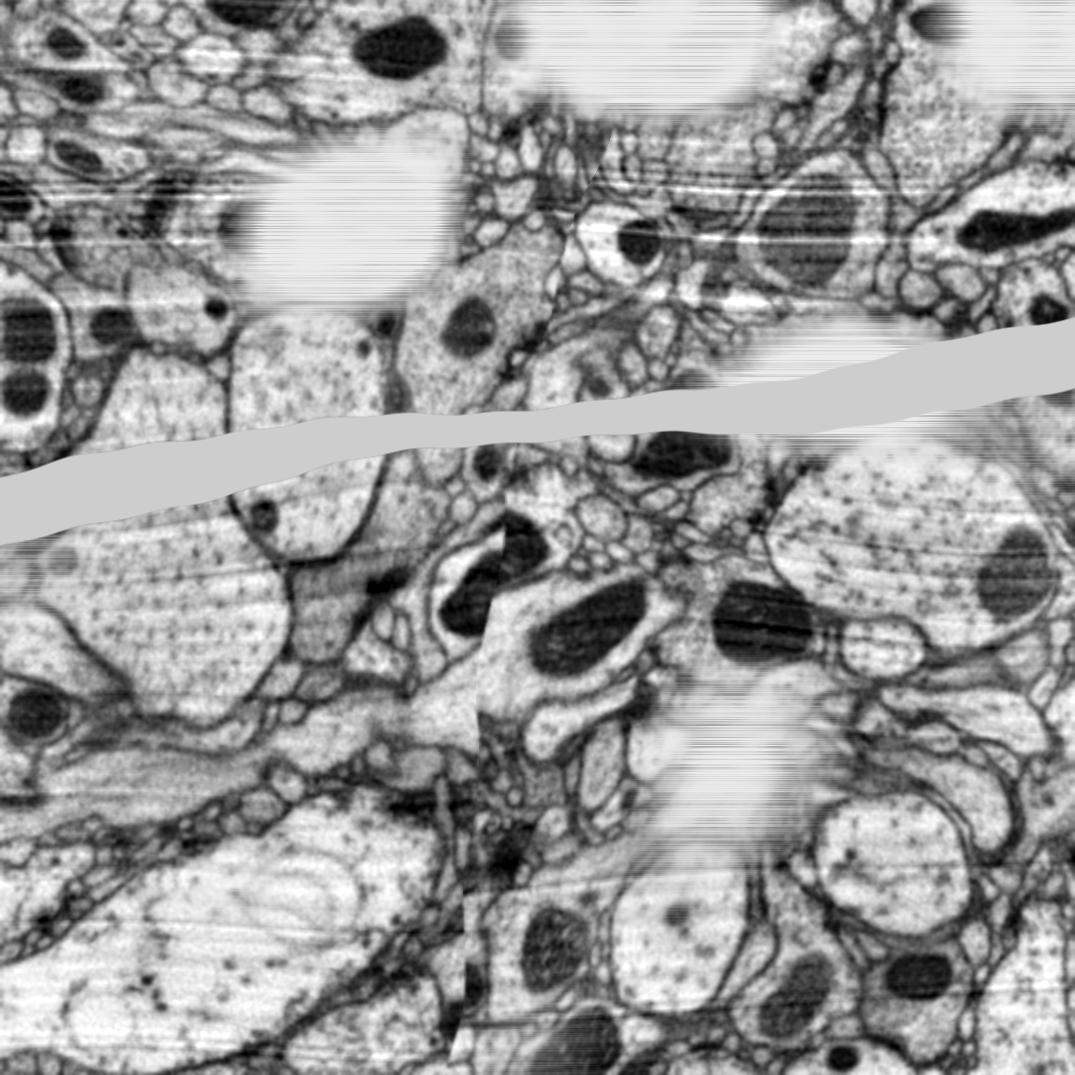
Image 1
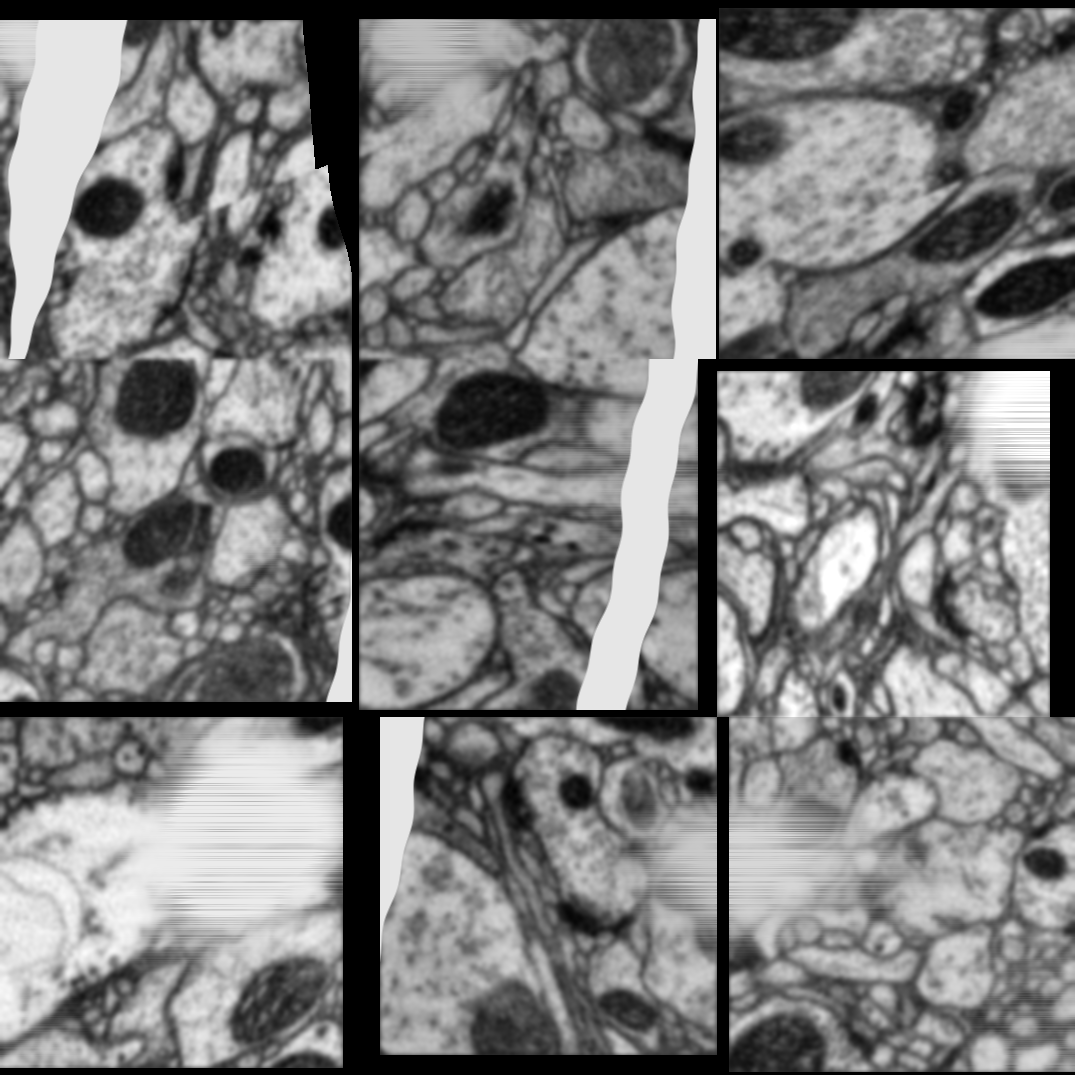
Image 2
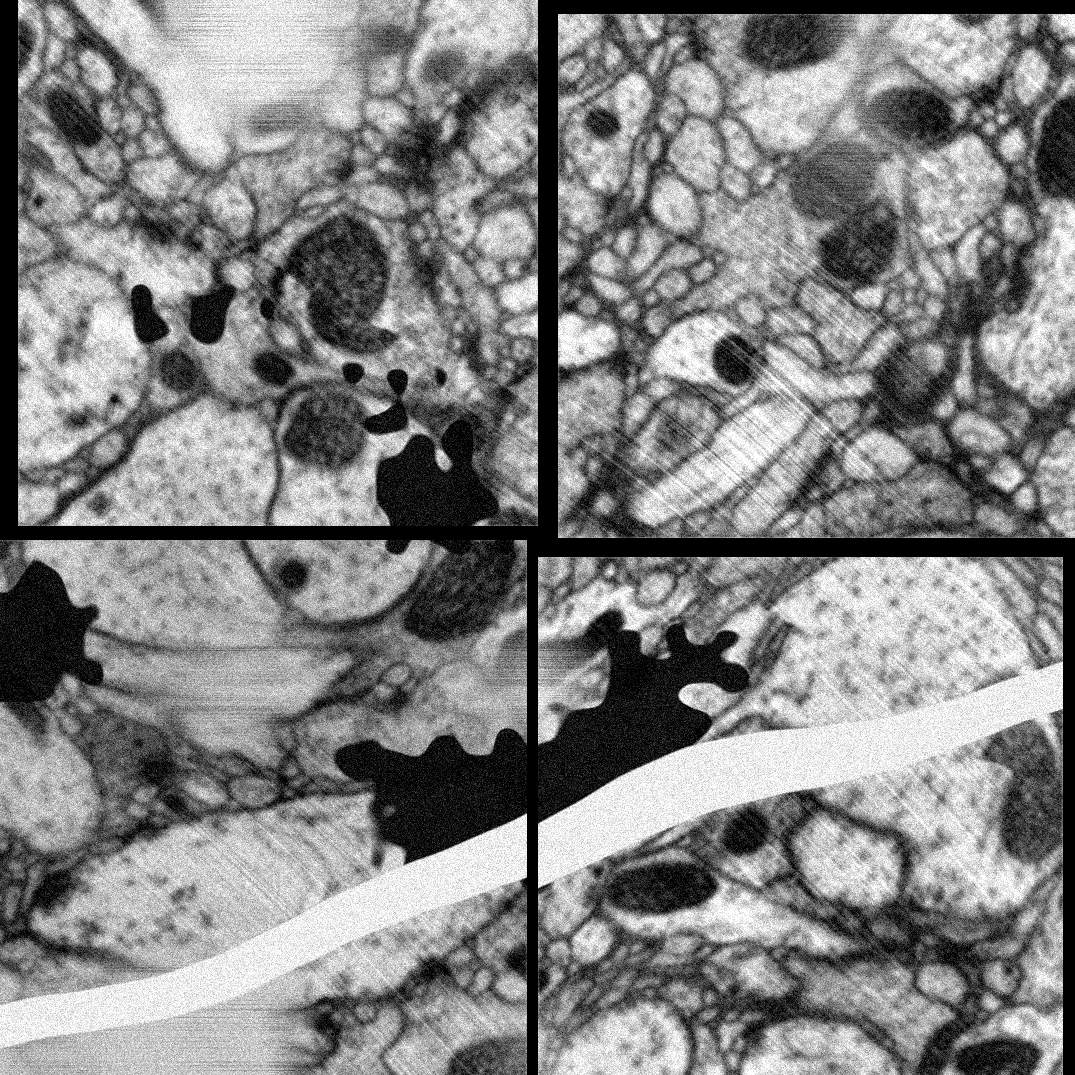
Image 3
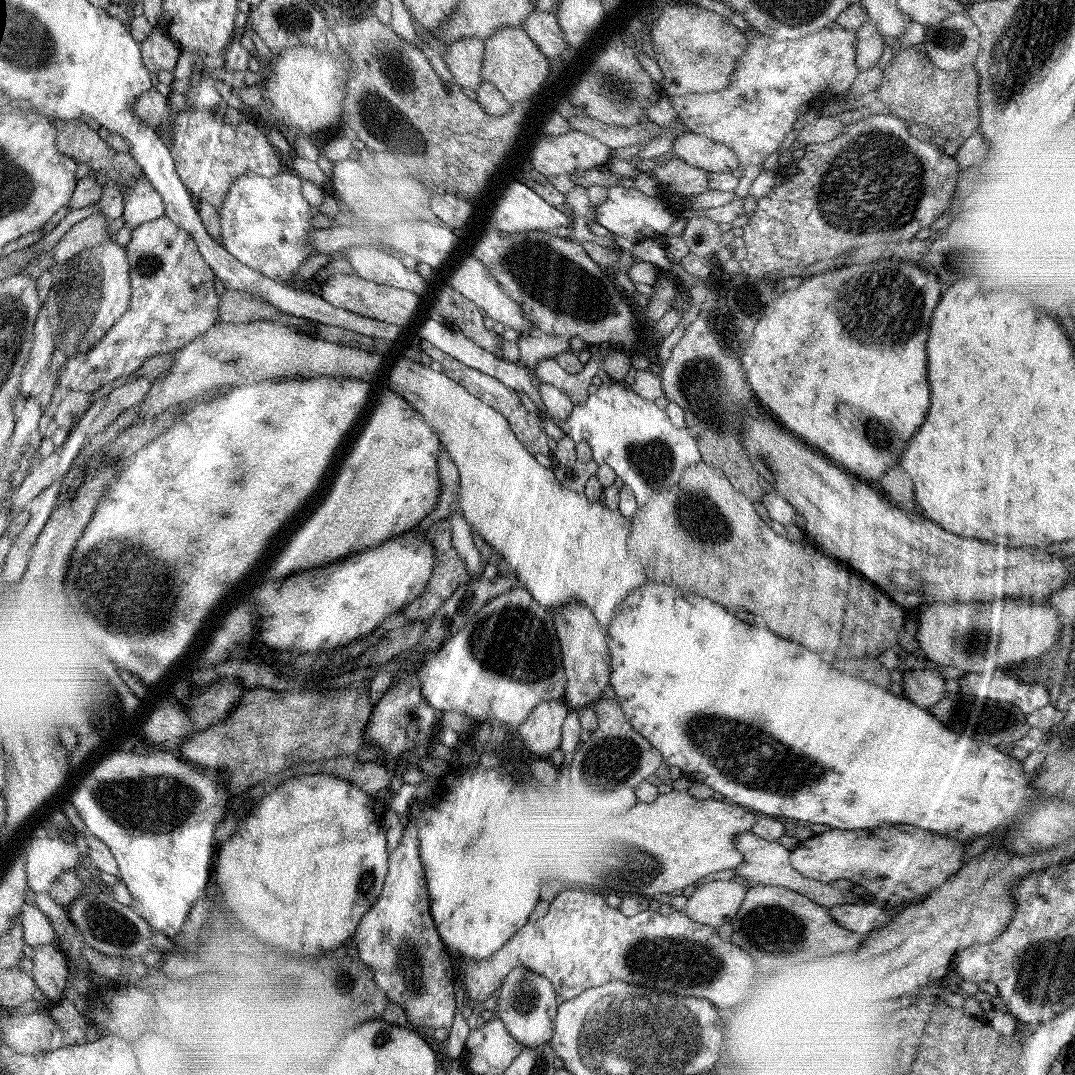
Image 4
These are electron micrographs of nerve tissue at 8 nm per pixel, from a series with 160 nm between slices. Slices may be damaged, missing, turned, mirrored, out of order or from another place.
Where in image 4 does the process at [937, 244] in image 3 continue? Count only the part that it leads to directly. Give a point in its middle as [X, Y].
[289, 16]

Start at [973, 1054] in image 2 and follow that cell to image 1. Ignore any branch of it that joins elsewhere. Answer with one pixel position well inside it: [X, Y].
[490, 231]

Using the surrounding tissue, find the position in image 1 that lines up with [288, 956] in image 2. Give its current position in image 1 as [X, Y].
[567, 907]

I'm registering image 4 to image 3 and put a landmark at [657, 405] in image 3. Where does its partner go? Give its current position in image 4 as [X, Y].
[565, 257]

